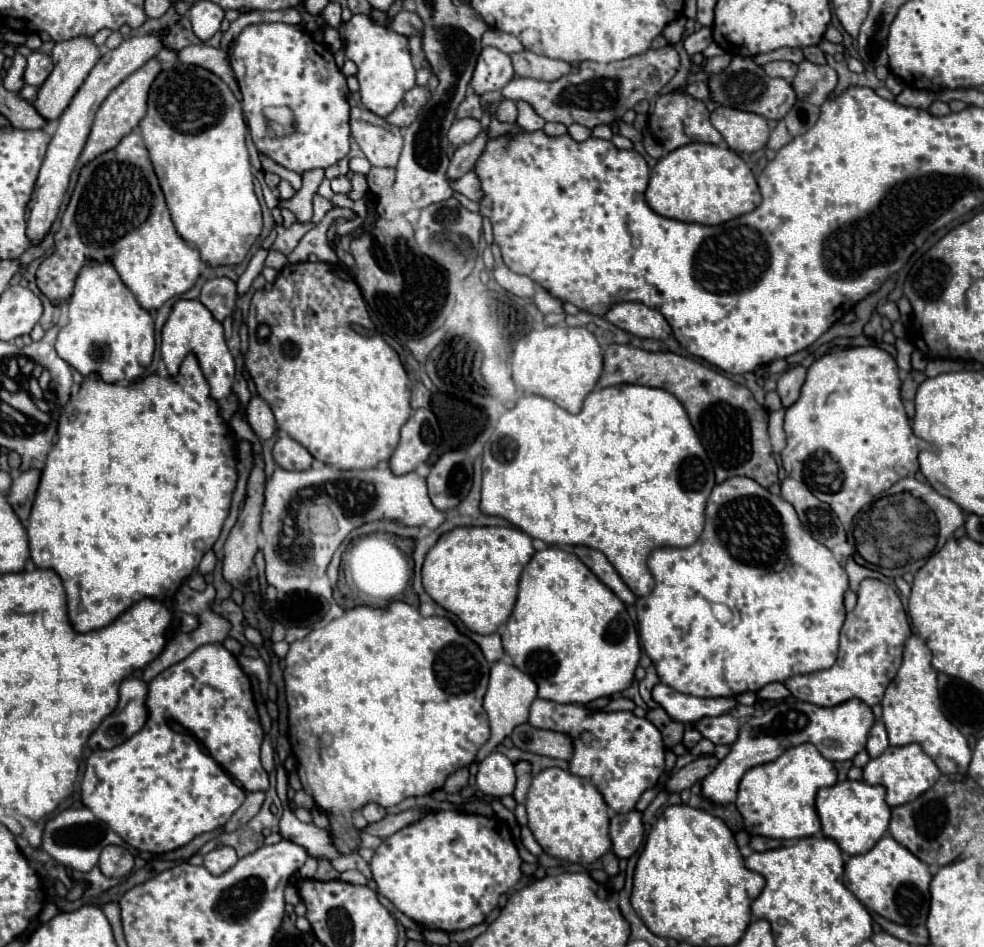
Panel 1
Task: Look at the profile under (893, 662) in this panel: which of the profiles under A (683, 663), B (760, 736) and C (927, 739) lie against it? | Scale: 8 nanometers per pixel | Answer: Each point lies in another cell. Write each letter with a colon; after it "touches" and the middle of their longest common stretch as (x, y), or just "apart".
A: touches (836, 657)
B: touches (835, 704)
C: touches (897, 670)

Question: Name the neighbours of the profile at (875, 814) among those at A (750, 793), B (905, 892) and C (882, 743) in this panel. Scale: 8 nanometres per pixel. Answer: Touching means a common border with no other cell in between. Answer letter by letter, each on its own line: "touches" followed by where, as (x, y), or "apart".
A: touches (815, 805)
B: touches (871, 848)
C: apart

